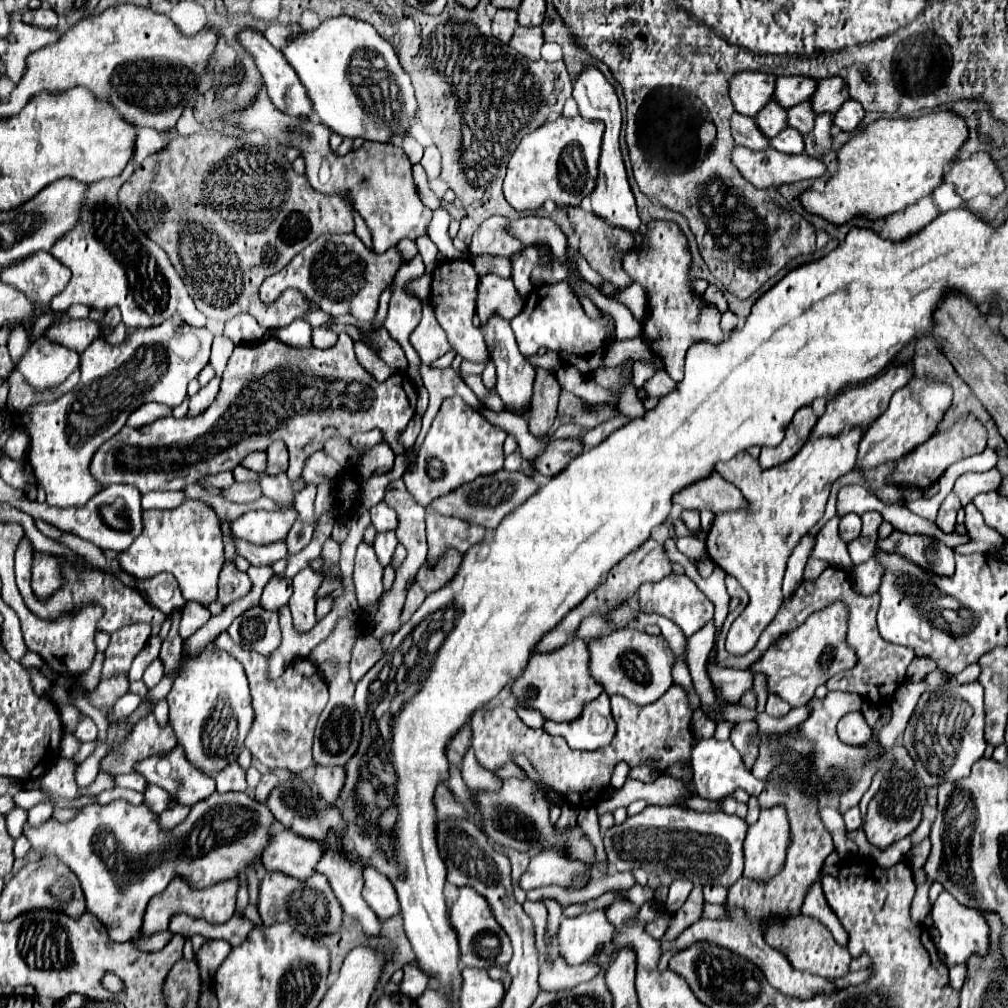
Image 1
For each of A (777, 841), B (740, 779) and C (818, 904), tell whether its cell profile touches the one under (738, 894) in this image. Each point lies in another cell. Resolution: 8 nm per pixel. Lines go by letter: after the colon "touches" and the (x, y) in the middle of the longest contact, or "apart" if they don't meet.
A: touches (785, 848)
B: touches (764, 787)
C: touches (807, 890)

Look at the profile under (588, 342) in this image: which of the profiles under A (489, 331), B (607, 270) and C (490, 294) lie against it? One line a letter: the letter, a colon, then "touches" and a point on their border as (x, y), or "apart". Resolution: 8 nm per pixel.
A: touches (516, 341)
B: apart
C: touches (520, 311)

